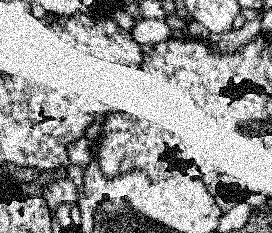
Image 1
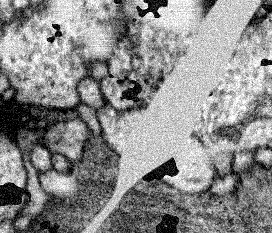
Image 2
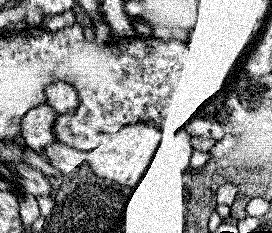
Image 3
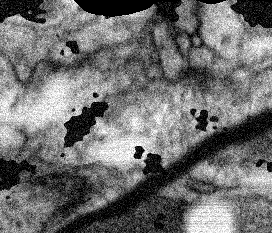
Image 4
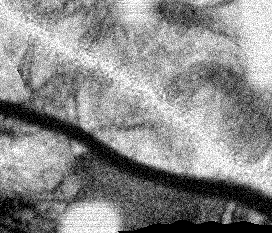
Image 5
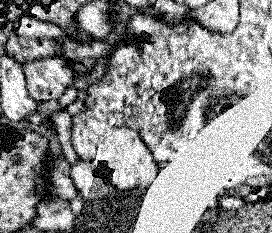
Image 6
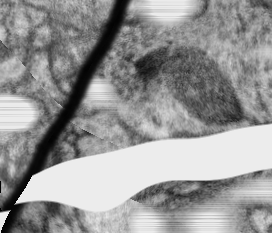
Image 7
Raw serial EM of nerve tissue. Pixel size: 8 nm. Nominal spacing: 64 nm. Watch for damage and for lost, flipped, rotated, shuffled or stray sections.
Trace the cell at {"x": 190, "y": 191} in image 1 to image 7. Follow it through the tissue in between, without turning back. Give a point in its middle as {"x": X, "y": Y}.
{"x": 117, "y": 219}

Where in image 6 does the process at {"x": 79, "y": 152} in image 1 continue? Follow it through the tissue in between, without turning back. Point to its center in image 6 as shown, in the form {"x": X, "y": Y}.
{"x": 64, "y": 121}

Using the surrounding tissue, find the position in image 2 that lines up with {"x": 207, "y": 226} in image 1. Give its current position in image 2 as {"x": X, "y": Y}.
{"x": 210, "y": 189}

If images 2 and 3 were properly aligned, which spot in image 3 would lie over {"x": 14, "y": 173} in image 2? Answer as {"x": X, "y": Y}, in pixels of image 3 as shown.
{"x": 10, "y": 219}

